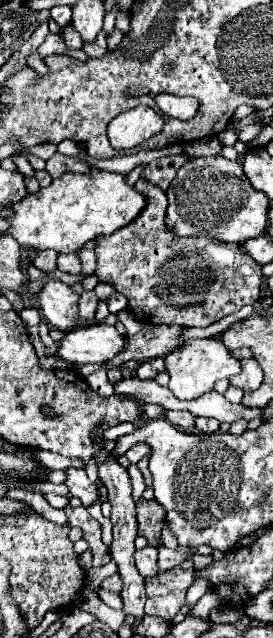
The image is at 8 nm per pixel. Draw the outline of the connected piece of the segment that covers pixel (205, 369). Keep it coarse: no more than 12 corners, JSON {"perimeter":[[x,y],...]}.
{"perimeter":[[219,338],[191,340],[165,356],[169,390],[193,400],[239,374]]}

